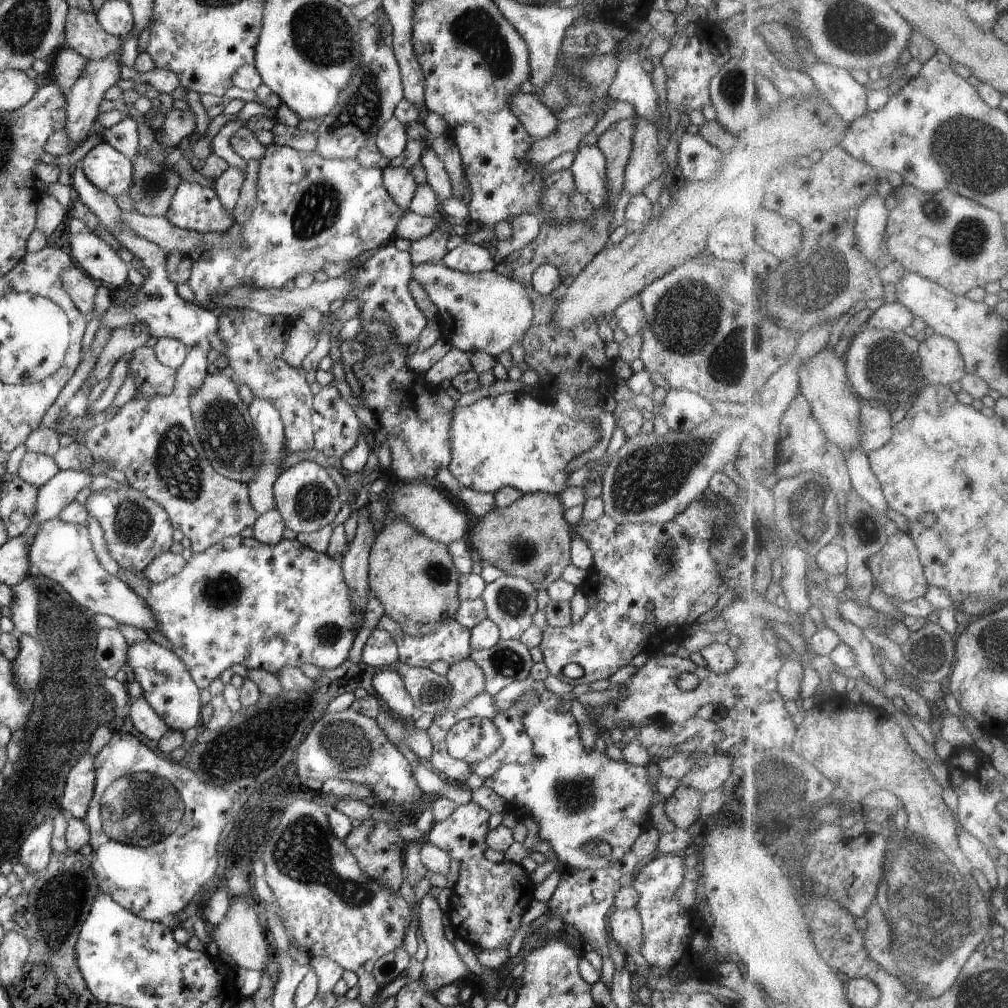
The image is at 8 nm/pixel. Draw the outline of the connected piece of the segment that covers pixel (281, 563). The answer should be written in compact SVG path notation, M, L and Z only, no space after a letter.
M240 536L223 538L201 553L193 552L187 560L186 566L178 574L167 578L164 582L150 582L143 572L138 573L121 567L119 575L116 577L120 577L139 597L143 598L143 601L148 603L158 619L159 630L172 642L172 650L178 655L178 658L182 659L194 682L201 690L208 687L215 678L218 678L227 668L231 668L233 664L240 664L247 669L264 669L276 676L283 666L290 665L299 668L305 662L315 664L321 670L336 668L349 658L354 637L363 623L363 615L356 615L354 612L353 604L349 599L349 588L344 582L343 570L339 563L327 554L302 546L298 539L291 541L282 539L278 544L267 545L254 538L241 538Z

